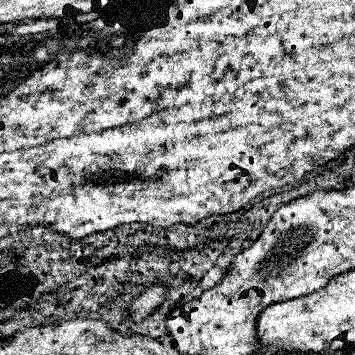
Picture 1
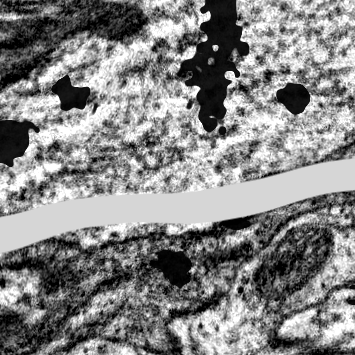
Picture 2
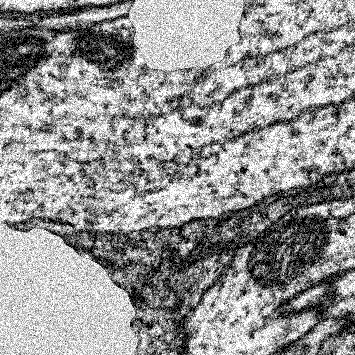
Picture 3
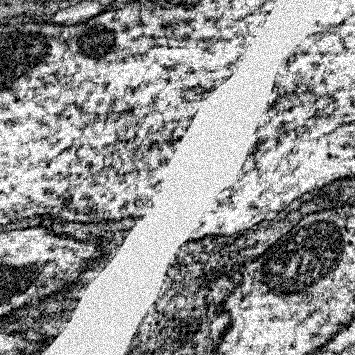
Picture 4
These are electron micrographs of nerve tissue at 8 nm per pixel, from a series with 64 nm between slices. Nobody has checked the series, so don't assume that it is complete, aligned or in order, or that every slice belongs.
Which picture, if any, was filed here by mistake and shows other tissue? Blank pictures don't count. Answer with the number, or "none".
none

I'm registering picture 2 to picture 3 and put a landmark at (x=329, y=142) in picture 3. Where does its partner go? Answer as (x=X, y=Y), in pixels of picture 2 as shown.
(x=335, y=124)

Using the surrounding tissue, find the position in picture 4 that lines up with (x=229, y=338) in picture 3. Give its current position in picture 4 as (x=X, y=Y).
(x=253, y=337)

